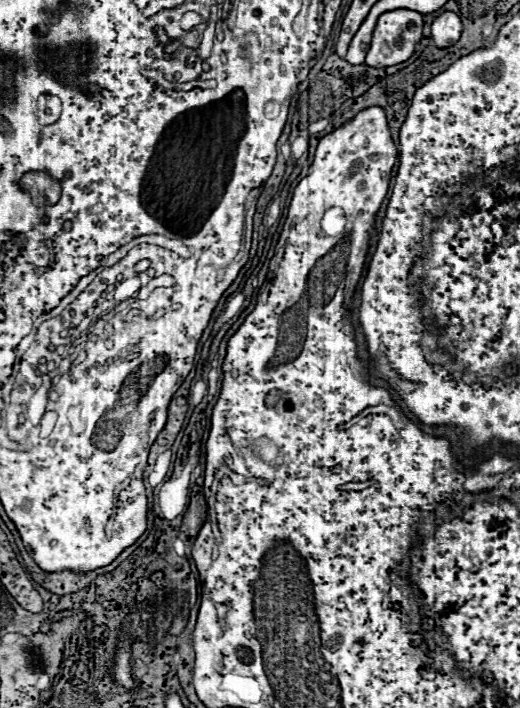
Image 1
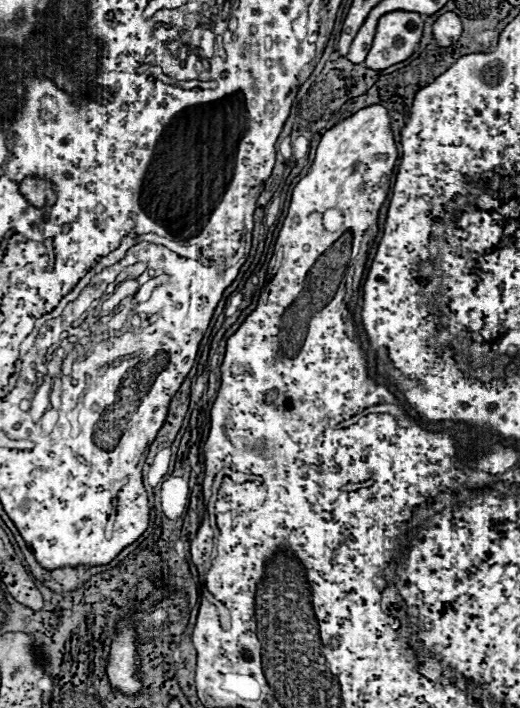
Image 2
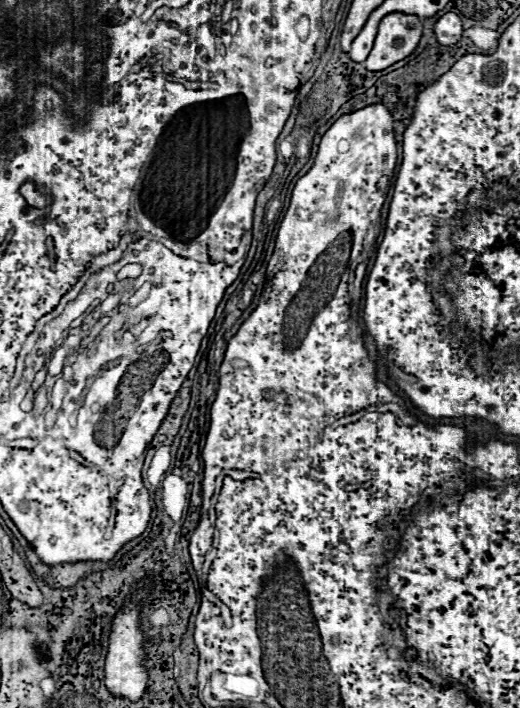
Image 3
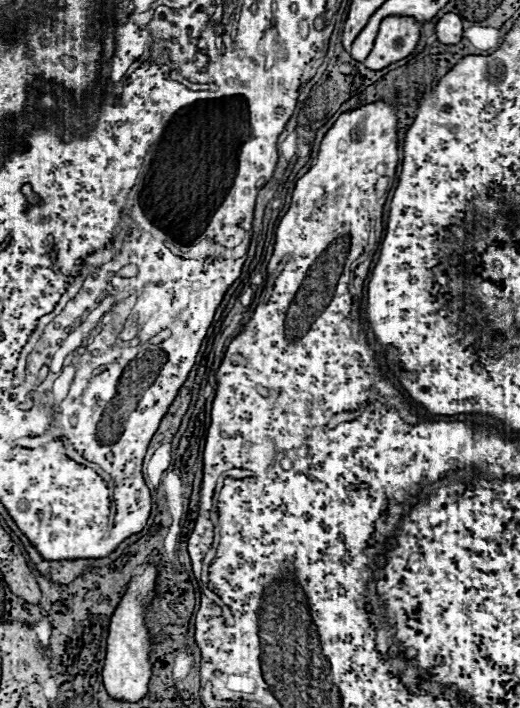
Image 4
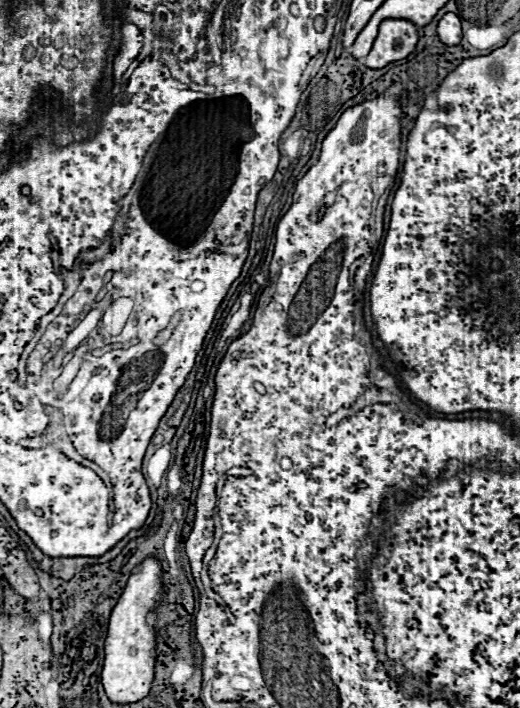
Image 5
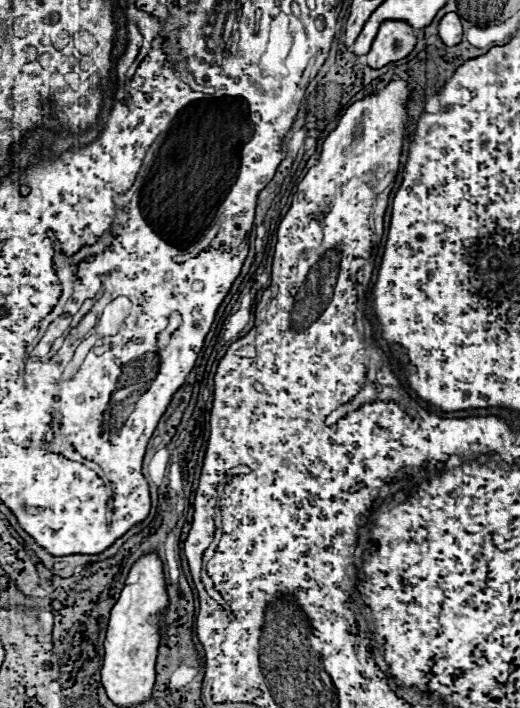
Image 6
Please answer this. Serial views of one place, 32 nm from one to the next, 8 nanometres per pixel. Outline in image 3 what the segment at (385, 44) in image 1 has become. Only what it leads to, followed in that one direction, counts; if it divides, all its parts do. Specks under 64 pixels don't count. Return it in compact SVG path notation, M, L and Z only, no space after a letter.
M388 14L382 18L374 48L364 60L368 70L384 70L404 60L420 42L422 20L412 14Z

